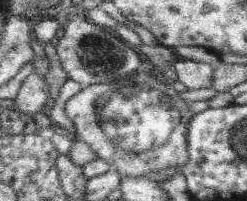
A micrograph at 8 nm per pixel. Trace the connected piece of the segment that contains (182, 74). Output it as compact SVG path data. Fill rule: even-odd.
M177 57L172 62L175 80L178 80L187 90L210 88L212 86L213 64L194 62L190 59Z

